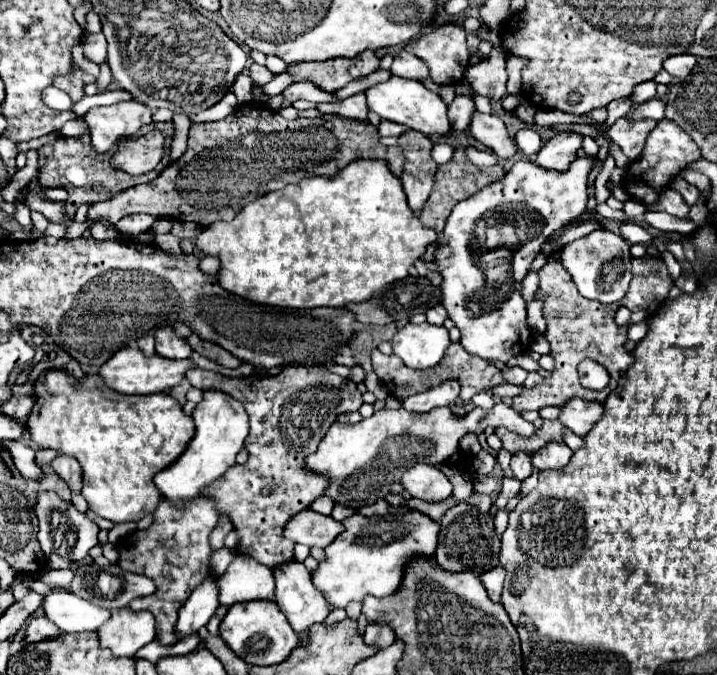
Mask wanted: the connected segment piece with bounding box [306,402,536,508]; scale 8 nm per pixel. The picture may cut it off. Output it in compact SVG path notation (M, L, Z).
M502 402L486 412L484 418L478 418L478 410L468 416L456 416L450 408L434 408L426 414L414 414L404 408L396 410L376 410L370 418L364 418L360 424L340 424L334 422L326 436L320 442L318 452L306 458L306 466L314 472L330 476L330 488L326 496L330 496L336 504L342 506L370 506L376 500L390 494L390 484L398 482L404 470L414 464L444 464L452 454L460 448L460 438L466 432L482 434L486 428L508 428L520 436L532 436L536 428L526 422L518 412L510 410Z

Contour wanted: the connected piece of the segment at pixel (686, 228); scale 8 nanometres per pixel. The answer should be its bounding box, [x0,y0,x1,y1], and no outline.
[645,211,697,234]

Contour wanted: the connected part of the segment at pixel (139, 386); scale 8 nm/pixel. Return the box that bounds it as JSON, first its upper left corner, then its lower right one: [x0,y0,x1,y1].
[98,346,192,394]

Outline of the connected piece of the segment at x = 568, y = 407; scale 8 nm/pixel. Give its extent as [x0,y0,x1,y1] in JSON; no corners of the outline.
[558,398,604,436]

